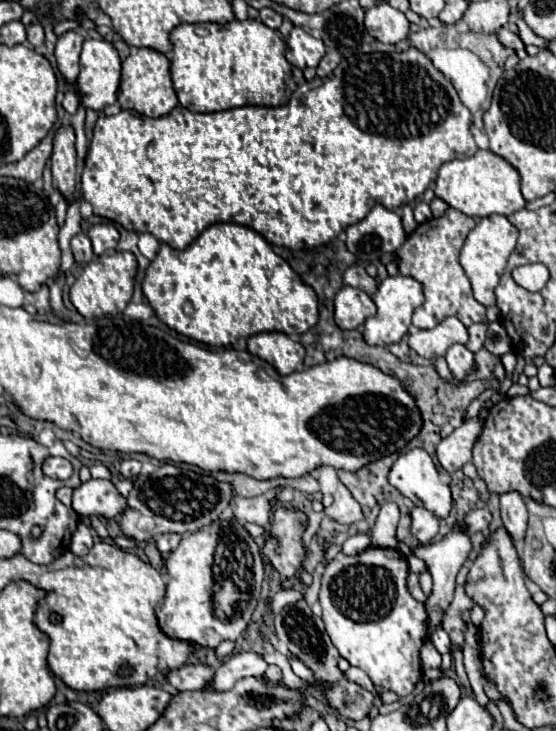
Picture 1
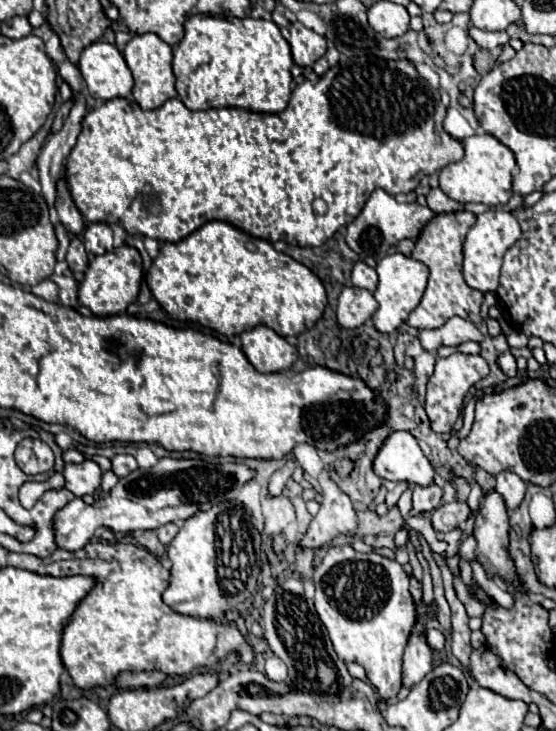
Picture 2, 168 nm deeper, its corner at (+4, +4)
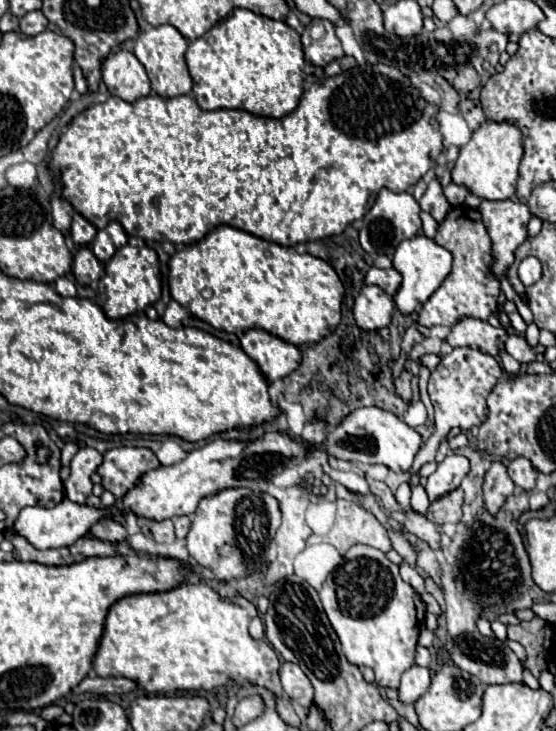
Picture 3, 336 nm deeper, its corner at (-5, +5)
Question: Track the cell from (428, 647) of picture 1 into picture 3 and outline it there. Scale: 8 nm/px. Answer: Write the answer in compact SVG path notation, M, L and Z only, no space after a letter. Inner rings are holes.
M413 664L403 676L401 676L401 686L399 686L399 700L405 704L413 704L421 694L427 692L431 684L431 672L429 668L421 668Z

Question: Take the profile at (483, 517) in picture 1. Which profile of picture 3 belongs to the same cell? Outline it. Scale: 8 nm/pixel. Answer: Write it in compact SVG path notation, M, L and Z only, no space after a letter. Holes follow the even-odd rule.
M457 488L449 496L431 502L427 518L435 524L457 524L463 516L463 490Z

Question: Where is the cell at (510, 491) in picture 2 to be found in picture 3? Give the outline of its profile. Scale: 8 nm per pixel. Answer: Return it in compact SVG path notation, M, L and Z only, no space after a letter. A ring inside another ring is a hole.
M517 458L517 460L511 460L507 464L507 474L509 478L515 482L517 488L521 488L523 492L531 492L535 488L535 470L533 466L529 464L529 460L525 458Z

